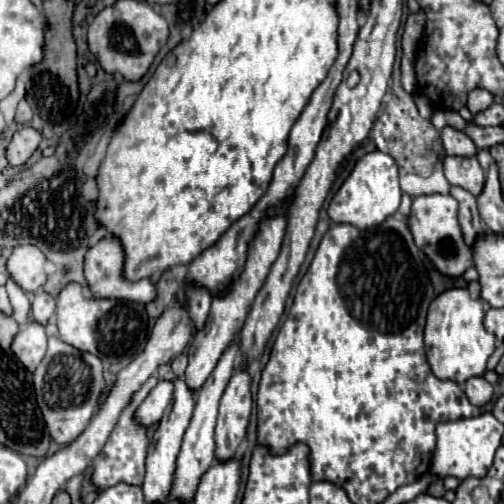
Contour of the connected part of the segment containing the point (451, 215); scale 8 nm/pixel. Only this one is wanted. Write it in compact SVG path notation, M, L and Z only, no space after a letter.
M431 193L431 195L413 197L413 207L409 215L409 229L413 233L415 245L431 259L431 263L443 275L449 275L449 277L461 277L473 265L473 253L465 245L463 235L461 235L461 227L457 221L457 209L459 205L451 195Z

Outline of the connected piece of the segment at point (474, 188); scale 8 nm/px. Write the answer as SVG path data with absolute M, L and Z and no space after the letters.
M445 157L443 175L451 185L463 187L475 197L479 197L485 187L485 171L475 157Z

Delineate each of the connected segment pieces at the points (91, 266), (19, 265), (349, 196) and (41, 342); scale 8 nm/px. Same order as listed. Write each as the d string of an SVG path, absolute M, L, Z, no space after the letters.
M103 237L97 245L89 249L85 255L85 277L89 283L89 289L95 297L109 297L109 299L129 299L137 303L151 303L157 299L157 281L153 279L139 279L139 281L127 281L123 275L125 265L125 251L119 241L119 237Z
M19 245L7 259L7 271L11 279L23 291L37 291L47 281L45 253L35 245Z
M373 151L355 163L351 175L343 181L341 189L335 193L327 213L335 225L349 223L359 229L369 229L391 217L399 209L399 203L401 203L401 187L397 163L387 153Z
M37 321L29 323L27 327L23 327L23 329L15 335L15 339L13 339L13 343L11 343L11 349L13 349L13 353L17 355L17 359L19 359L29 371L33 371L33 369L41 363L41 359L43 359L43 355L45 355L45 351L47 351L45 327L43 327L41 323L37 323Z

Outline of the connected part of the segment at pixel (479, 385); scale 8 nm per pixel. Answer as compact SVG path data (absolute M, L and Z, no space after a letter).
M475 377L473 381L465 383L465 393L473 405L485 405L493 395L493 387L483 377Z

